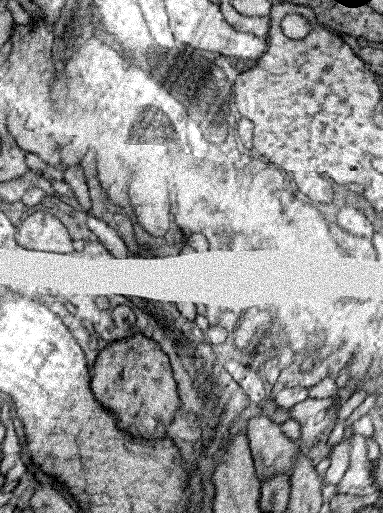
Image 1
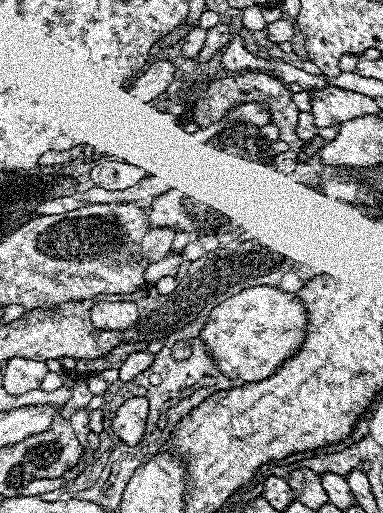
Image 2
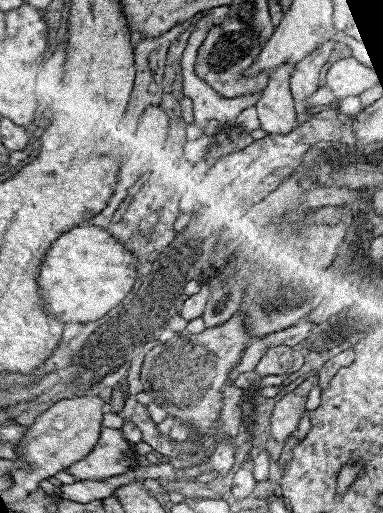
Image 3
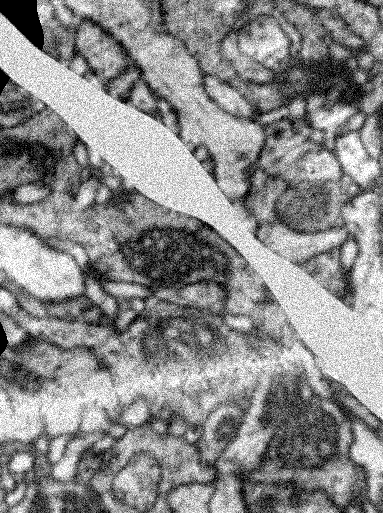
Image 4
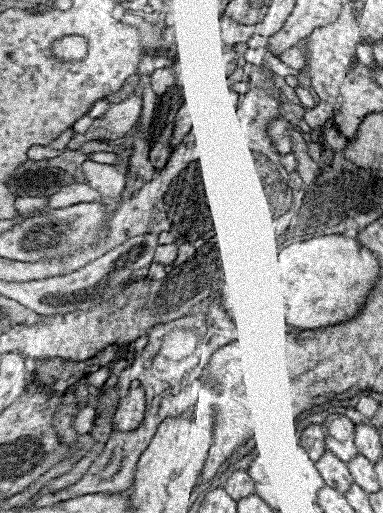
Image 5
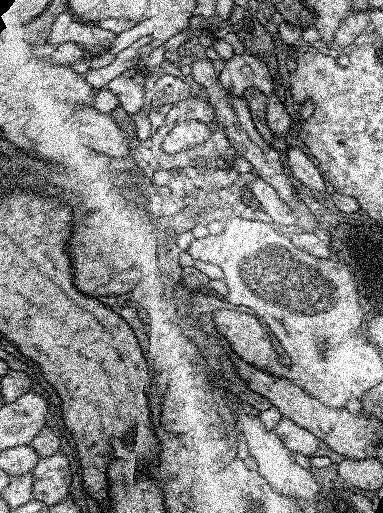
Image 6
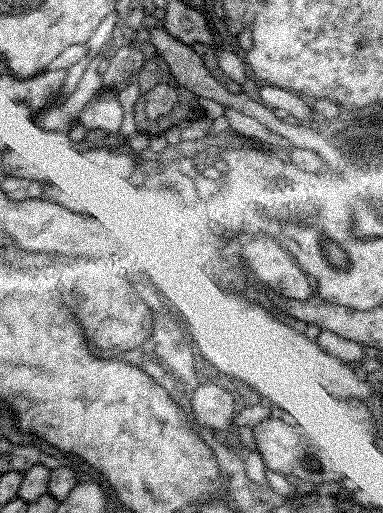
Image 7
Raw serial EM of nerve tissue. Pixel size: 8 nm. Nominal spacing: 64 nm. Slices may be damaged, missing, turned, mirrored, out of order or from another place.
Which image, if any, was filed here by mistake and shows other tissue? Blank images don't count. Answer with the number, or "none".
4

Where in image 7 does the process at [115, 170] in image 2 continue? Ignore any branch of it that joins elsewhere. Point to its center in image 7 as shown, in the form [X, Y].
[246, 125]

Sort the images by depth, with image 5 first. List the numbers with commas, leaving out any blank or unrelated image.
5, 3, 2, 1, 6, 7

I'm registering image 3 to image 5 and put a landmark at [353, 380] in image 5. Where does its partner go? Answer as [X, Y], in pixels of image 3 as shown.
[4, 202]

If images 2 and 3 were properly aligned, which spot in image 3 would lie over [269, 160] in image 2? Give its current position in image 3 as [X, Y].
[151, 379]

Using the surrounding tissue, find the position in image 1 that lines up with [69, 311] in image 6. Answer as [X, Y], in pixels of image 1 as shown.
[69, 388]

